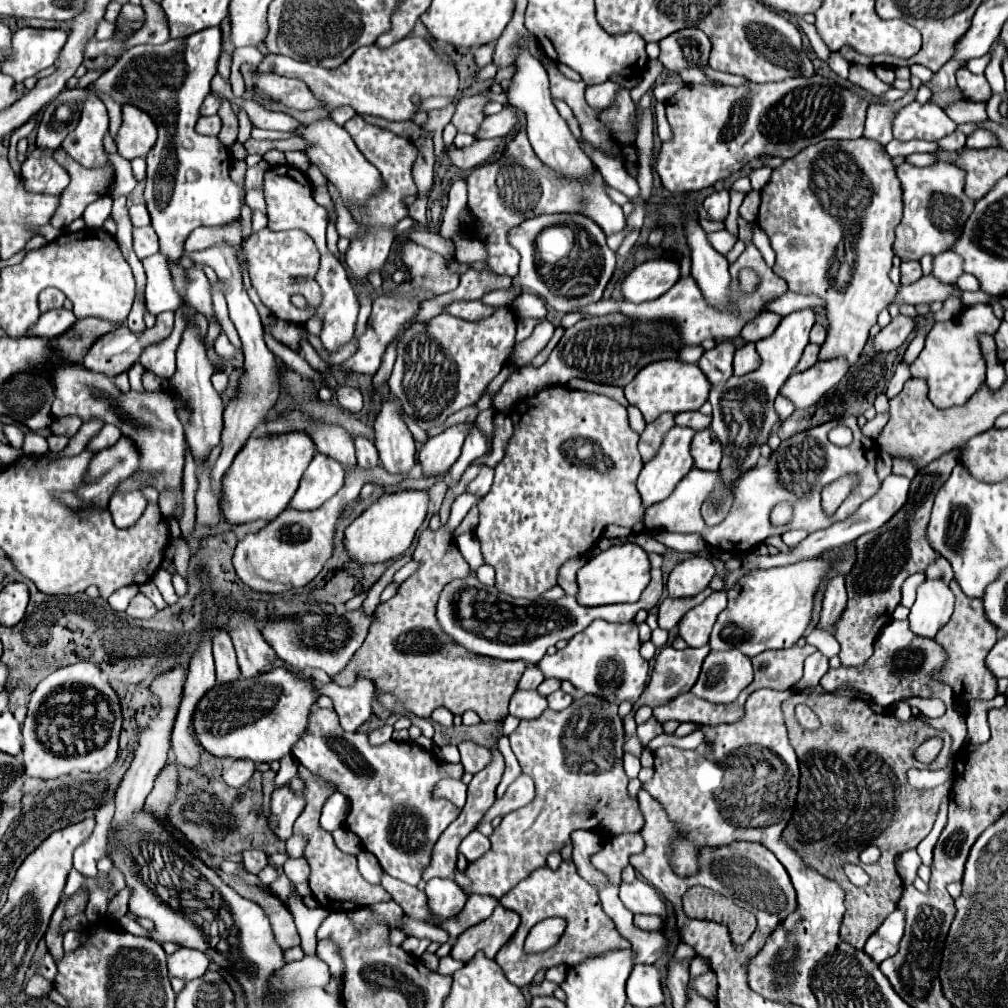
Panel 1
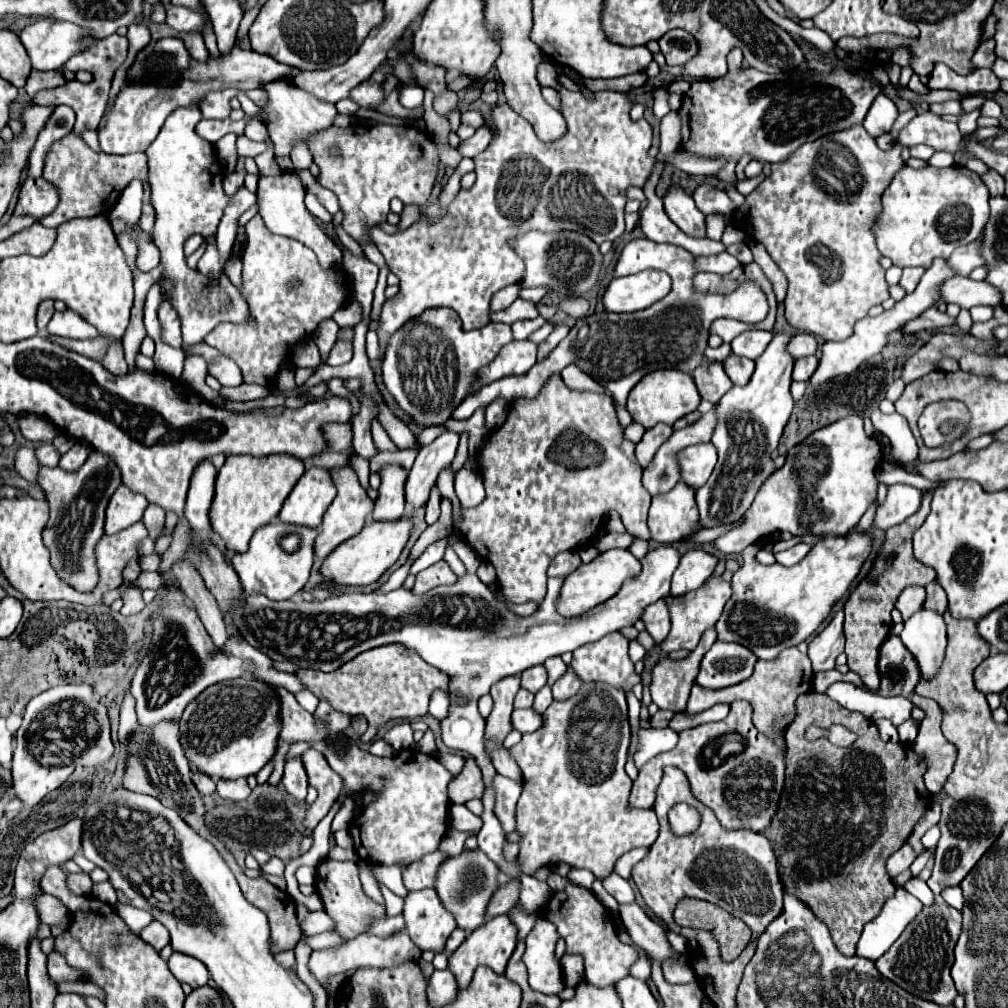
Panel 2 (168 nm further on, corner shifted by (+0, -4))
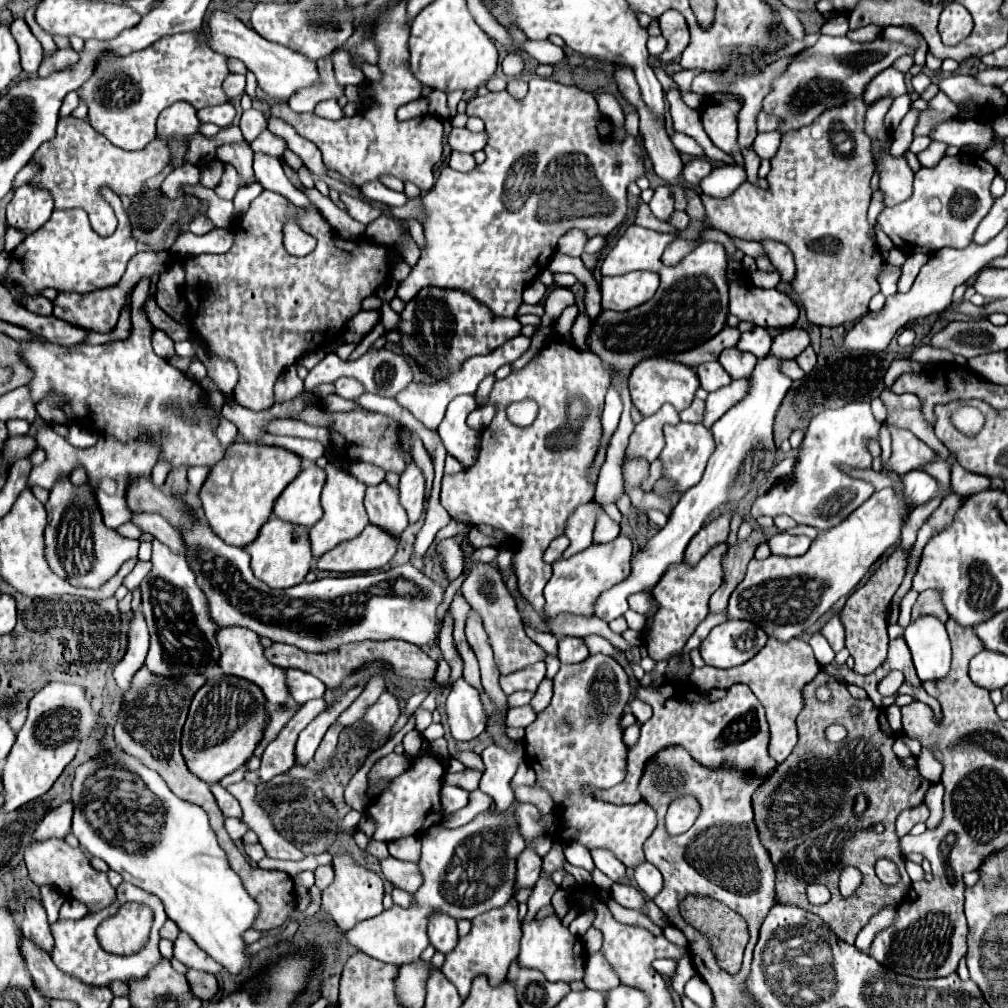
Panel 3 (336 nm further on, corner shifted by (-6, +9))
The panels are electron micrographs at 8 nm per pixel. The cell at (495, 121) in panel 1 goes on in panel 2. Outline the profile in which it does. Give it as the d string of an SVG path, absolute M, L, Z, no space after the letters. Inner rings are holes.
M482 125L482 127L476 129L476 133L470 139L466 139L466 141L460 143L458 151L464 157L472 157L474 159L478 153L482 153L490 145L492 137L494 137L494 129L490 125Z

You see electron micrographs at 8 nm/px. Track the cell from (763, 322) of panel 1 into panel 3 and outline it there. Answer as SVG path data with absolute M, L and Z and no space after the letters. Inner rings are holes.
M756 326L754 330L744 332L736 346L738 346L740 350L744 350L744 352L752 352L758 360L762 360L762 356L768 356L770 344L772 344L770 334L768 334L764 328Z

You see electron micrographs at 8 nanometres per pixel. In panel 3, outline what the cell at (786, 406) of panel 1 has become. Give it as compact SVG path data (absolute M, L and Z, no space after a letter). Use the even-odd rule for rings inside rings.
M784 360L784 362L780 364L780 370L782 370L782 374L786 374L790 380L798 380L798 378L804 376L804 370L802 370L794 360Z

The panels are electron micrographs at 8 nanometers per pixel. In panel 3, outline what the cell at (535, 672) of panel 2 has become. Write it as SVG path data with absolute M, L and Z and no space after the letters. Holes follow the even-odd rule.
M536 662L528 668L522 668L520 672L512 672L508 676L500 676L500 686L506 694L518 692L518 690L530 690L536 692L538 684L544 680L544 672L546 672L546 664L544 662Z

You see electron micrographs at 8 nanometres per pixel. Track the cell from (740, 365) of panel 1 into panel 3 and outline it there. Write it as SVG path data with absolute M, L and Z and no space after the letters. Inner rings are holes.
M726 348L718 362L724 366L724 370L730 374L732 380L748 378L752 374L752 368L756 366L756 358L750 352L742 352L738 348Z

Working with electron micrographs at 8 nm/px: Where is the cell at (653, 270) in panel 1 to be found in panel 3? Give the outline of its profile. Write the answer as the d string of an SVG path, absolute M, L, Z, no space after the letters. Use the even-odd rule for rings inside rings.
M630 272L624 276L606 276L600 282L602 310L626 312L648 302L660 284L654 272Z

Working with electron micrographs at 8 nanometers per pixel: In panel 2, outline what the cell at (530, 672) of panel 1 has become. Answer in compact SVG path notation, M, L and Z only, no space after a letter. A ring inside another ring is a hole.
M520 689L516 699L514 699L514 707L520 709L520 707L532 707L532 701L534 701L534 693L530 693L528 689Z

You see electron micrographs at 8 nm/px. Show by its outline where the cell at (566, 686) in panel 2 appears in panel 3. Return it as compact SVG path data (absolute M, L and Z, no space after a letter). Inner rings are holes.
M564 636L560 640L560 650L558 650L560 662L564 662L564 664L576 664L576 662L582 662L588 656L589 651L586 648L586 644L584 644L584 638Z

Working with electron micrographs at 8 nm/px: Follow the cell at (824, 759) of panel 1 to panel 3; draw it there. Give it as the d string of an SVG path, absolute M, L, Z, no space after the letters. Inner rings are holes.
M820 672L808 682L802 696L804 708L798 714L798 744L754 792L754 820L760 840L776 868L776 902L796 904L798 908L816 914L840 940L854 944L858 932L870 918L892 900L904 898L910 888L910 876L906 874L894 822L904 808L918 806L924 800L930 782L924 780L916 768L904 768L900 764L892 752L894 736L886 716L868 698L852 698L846 684L826 672ZM818 686L830 686L830 702L822 704L816 700L814 690ZM850 706L860 706L862 714L850 716ZM830 724L842 724L848 730L848 742L828 742L824 730ZM860 736L870 736L874 742L852 742ZM860 792L868 798L868 810L862 816L854 816L850 808ZM878 822L884 824L884 834L870 832ZM878 858L890 858L898 864L902 874L898 884L886 886L878 880L874 872ZM846 866L854 866L862 872L862 886L858 886L850 898L842 898L838 892L838 878ZM814 882L830 888L832 900L828 904L812 906L806 900L806 886Z

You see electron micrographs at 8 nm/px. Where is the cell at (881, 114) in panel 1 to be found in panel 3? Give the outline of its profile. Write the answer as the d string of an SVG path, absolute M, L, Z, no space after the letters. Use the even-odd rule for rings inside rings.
M890 66L884 72L880 72L880 76L872 78L872 84L868 84L868 88L864 90L864 102L872 104L884 96L896 98L902 94L906 94L904 74L900 70L896 70L894 66Z

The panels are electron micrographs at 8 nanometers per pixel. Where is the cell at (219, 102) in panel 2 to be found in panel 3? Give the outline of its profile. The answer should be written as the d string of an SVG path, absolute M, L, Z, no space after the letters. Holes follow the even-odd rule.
M228 74L224 80L224 92L228 94L228 98L238 98L244 92L246 86L246 78L242 74Z

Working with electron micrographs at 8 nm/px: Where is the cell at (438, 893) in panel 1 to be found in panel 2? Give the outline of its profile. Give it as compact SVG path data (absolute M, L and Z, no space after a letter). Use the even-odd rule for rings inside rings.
M434 889L408 893L404 897L402 913L406 917L406 933L422 951L430 949L434 953L440 953L444 949L446 939L456 929L454 917L446 913Z

